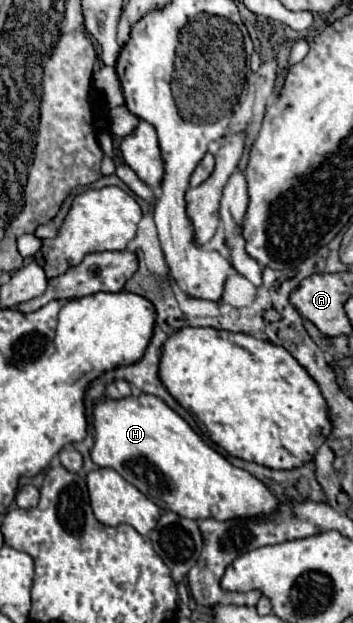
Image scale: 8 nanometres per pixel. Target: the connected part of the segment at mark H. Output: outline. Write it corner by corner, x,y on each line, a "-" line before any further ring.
140,394
140,396
126,396
126,398
102,398
102,400
96,400
94,402
94,446
90,450
90,458
96,466
100,468
112,468
116,470
122,478
126,478
130,484
138,486
138,490
142,490
142,494
146,494
156,506
164,508
164,510
172,510
176,514
182,514
184,518
194,518
194,520
202,520
202,518
208,518
208,514
212,518
218,518
218,520
226,520
226,518
244,518
244,516
250,516
250,514
266,514
266,510
274,510
274,494
262,484
258,482
254,476
246,474
246,470
240,470
236,466
232,466
224,456
220,456
214,448
210,448
170,406
166,406
160,398
152,396
152,394

